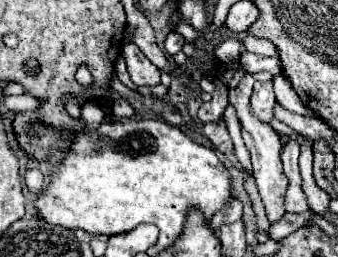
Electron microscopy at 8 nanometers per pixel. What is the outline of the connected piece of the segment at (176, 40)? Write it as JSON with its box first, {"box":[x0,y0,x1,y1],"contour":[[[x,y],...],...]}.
{"box":[166,33,184,55],"contour":[[[170,33],[166,37],[166,53],[168,55],[176,55],[176,51],[182,51],[184,47],[184,37],[178,33]]]}

